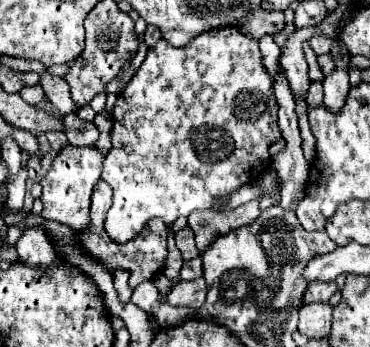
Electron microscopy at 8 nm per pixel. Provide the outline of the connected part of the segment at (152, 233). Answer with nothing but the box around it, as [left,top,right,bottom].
[76,180,168,288]

